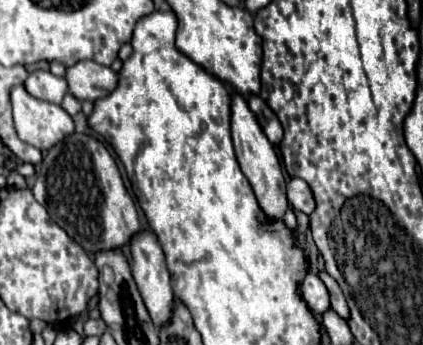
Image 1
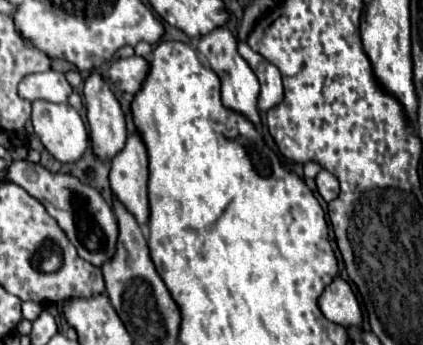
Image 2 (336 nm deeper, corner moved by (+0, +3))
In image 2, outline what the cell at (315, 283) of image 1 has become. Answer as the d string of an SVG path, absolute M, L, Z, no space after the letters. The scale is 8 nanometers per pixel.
M341 277L333 279L333 283L323 291L319 299L319 307L329 321L339 323L343 327L361 329L361 323L363 323L361 307L351 285L345 279Z

